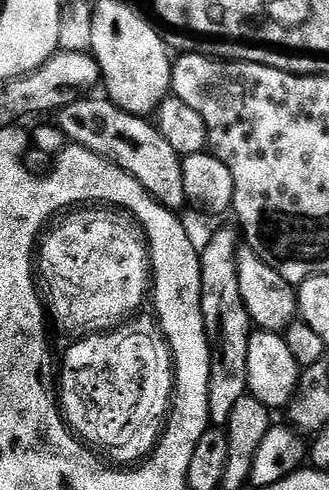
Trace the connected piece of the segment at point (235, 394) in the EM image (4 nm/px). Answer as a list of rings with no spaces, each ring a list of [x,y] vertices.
[[[217,231],[206,247],[200,248],[201,257],[201,312],[209,350],[213,353],[211,381],[209,382],[209,422],[213,425],[228,424],[231,409],[247,393],[247,345],[251,334],[249,314],[239,293],[237,276],[237,248],[239,239],[229,231]]]

